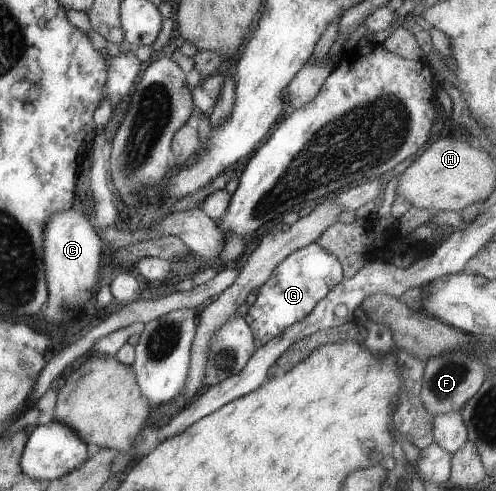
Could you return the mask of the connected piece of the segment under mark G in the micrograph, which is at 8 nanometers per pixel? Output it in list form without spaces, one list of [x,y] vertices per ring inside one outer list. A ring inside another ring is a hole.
[[[316,242],[311,243],[305,248],[296,250],[283,262],[280,262],[274,269],[274,272],[272,272],[270,278],[258,288],[256,300],[254,304],[250,306],[250,310],[248,310],[248,314],[245,317],[247,323],[251,326],[251,330],[255,334],[256,348],[267,345],[268,342],[272,341],[272,338],[280,337],[292,326],[298,325],[304,318],[310,317],[315,307],[319,305],[336,286],[339,286],[340,282],[344,281],[342,266],[343,264],[338,262],[330,251],[327,251],[326,248]]]

